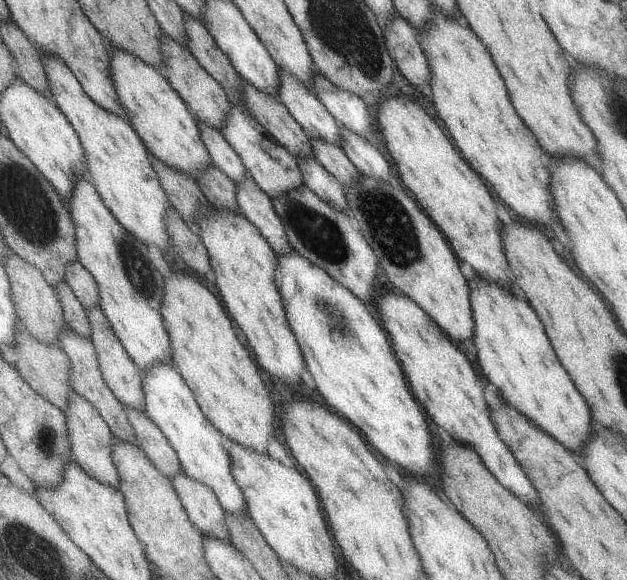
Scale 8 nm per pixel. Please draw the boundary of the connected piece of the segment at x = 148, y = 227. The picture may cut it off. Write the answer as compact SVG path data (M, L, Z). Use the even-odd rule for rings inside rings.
M41 56L51 98L79 137L86 176L121 226L142 243L157 245L164 254L172 248L164 227L164 214L171 206L150 163L150 152L128 120L107 112L85 94L75 75L58 56Z

